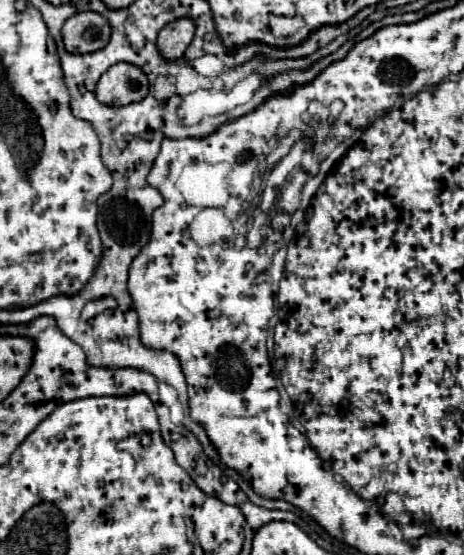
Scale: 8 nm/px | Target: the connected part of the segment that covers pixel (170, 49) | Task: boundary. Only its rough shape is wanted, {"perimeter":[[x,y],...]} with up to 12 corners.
{"perimeter":[[180,17],[158,35],[158,49],[166,59],[184,57],[196,25]]}

